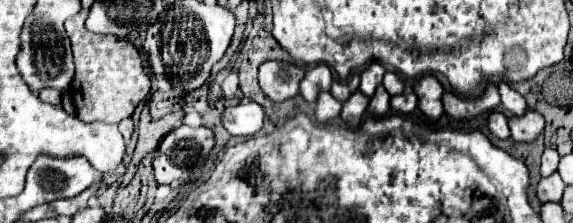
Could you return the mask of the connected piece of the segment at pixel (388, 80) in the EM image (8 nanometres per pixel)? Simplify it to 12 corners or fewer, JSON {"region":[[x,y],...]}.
{"region":[[385,73],[383,87],[389,95],[399,95],[405,89],[397,73]]}

